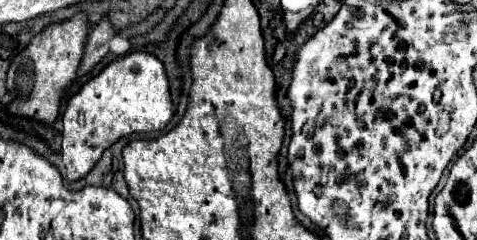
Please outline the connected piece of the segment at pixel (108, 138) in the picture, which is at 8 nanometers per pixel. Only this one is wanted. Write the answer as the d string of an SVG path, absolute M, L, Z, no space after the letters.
M127 53L121 59L111 61L99 75L89 79L77 95L73 95L67 103L67 109L63 113L63 147L61 147L61 157L63 157L63 177L67 181L79 181L83 179L93 165L99 161L103 151L111 147L117 139L127 137L131 133L141 133L141 131L161 131L173 115L173 105L171 105L171 93L169 93L169 83L167 75L163 69L163 63L151 55L151 53Z

